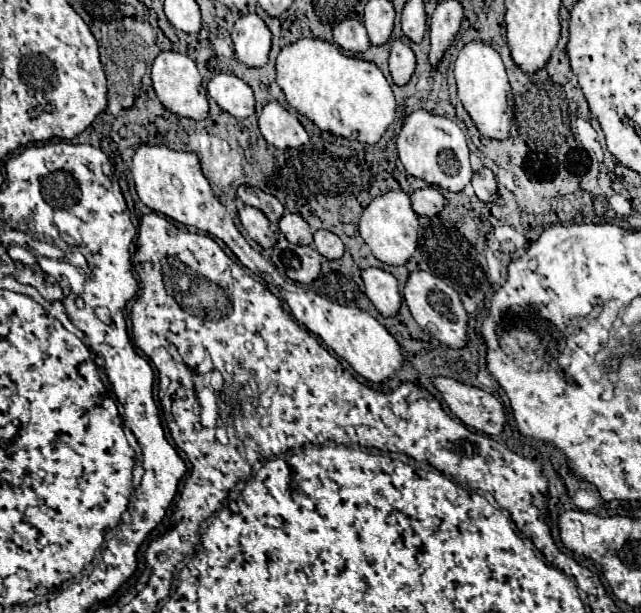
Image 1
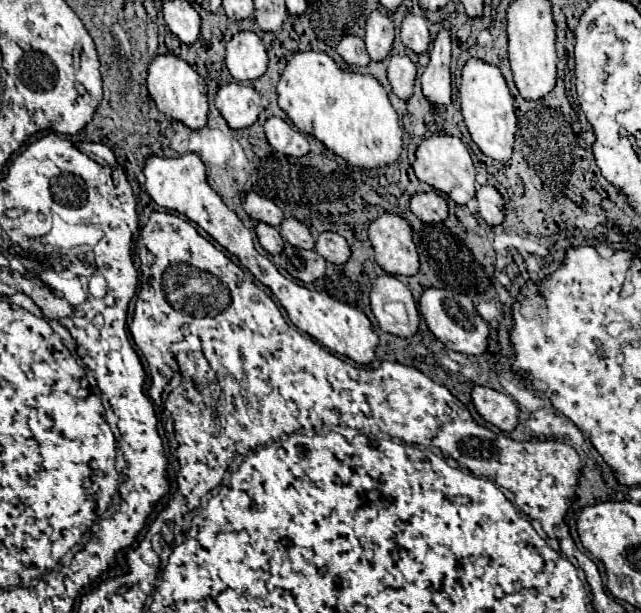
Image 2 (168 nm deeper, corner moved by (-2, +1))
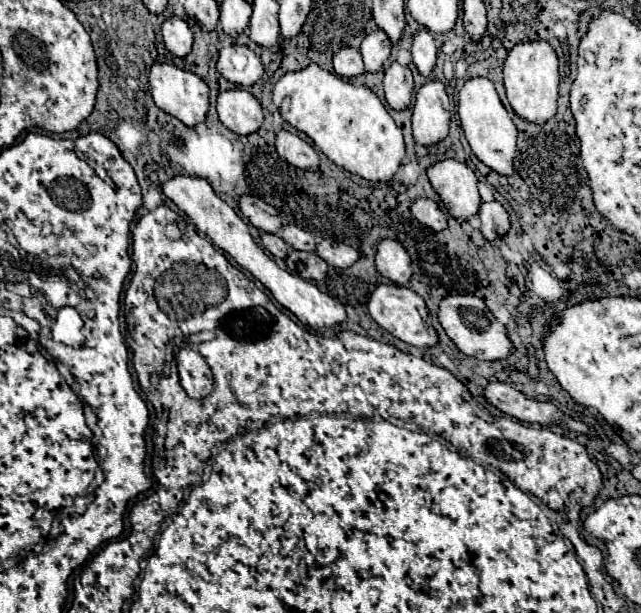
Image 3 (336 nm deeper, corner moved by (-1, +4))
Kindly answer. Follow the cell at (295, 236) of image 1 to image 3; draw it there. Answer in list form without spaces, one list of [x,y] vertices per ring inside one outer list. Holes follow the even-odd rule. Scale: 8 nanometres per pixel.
[[[287,225],[279,231],[279,237],[291,245],[297,251],[315,251],[315,239],[309,231],[297,227],[297,225]]]

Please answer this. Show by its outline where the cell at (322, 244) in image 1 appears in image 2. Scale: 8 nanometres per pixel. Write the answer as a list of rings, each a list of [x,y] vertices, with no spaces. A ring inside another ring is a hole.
[[[322,232],[316,240],[314,250],[332,264],[344,264],[350,258],[348,242],[336,232]]]

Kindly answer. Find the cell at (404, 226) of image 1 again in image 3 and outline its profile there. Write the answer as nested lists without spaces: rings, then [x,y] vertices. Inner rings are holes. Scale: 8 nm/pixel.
[[[383,239],[379,243],[377,255],[375,255],[375,265],[383,277],[395,281],[397,285],[407,285],[411,279],[411,259],[409,259],[405,247],[397,241]]]

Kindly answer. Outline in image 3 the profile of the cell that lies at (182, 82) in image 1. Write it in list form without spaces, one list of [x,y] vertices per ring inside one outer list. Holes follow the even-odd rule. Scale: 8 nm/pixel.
[[[167,63],[153,65],[149,73],[149,89],[151,89],[155,105],[163,109],[165,113],[183,121],[187,127],[195,127],[197,123],[205,121],[205,115],[209,111],[209,87],[195,73],[179,69],[175,65],[167,65]]]

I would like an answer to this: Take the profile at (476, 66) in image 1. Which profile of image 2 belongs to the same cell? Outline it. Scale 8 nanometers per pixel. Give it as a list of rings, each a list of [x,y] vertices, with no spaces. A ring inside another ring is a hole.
[[[470,58],[462,70],[462,82],[458,92],[460,92],[462,116],[472,140],[486,156],[502,162],[508,160],[512,156],[512,144],[518,120],[514,114],[514,98],[506,86],[500,68],[478,58]]]

